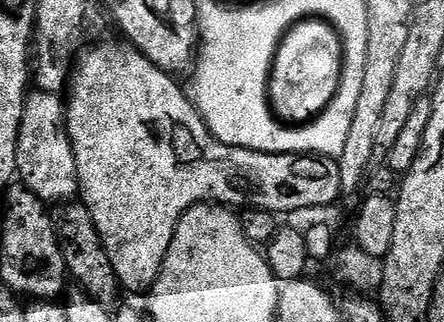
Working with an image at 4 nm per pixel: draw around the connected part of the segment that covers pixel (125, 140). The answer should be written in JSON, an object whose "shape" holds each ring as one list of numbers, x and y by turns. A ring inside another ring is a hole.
{"shape":[[108,41,105,45,92,45,81,48,74,61,74,68,70,74,70,88,66,93,66,112,68,115,68,134,74,147,74,159,76,160,76,174,80,191,79,200,88,208,90,215,94,219,94,227,98,227,98,235,106,247,106,255,110,255,110,267,114,267,114,275,120,283,121,290,129,289,132,293,147,294,151,290,152,284,158,279,160,268,164,265,164,256,168,254,170,243,174,239,174,231,188,209,195,205,205,203,215,203,221,207,235,207,240,211,250,209,265,209,267,213,273,215,285,215,290,212,299,211,302,208,322,207,323,205,335,205,342,197,340,187,340,163,339,160,330,157,321,157,311,153,293,155,290,153,263,153,254,151,246,147,234,147,222,143,208,130,204,116,196,110,192,104,192,98,179,85,177,78,173,74,165,73,146,55,142,55,131,44,123,43,119,45,116,41]]}

